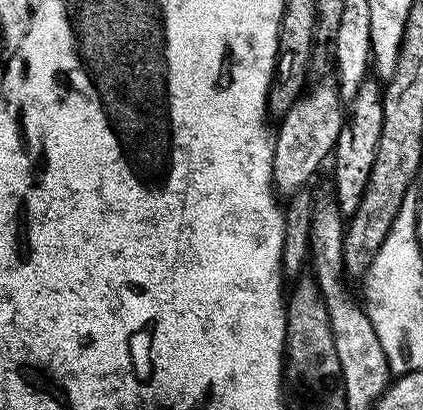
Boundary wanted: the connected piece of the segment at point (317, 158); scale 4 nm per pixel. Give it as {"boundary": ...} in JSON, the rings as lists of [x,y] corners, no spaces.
{"boundary":[[[319,82],[315,89],[299,97],[299,101],[278,121],[279,133],[273,136],[275,141],[275,190],[280,197],[290,197],[298,188],[308,187],[315,176],[315,171],[323,164],[323,159],[330,157],[335,150],[335,143],[345,123],[345,101],[339,95],[334,83]]]}

